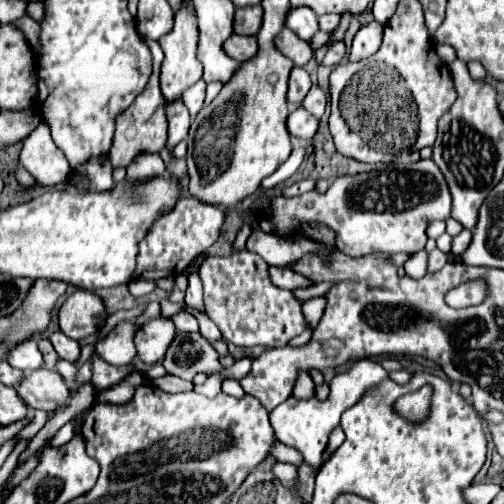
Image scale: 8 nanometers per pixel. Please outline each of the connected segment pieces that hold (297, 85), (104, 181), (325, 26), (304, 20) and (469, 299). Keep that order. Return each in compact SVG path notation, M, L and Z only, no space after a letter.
M294 66L294 70L290 72L290 84L288 84L288 102L290 104L302 104L302 100L306 98L308 90L310 90L312 82L310 76L304 68Z
M104 156L84 162L76 172L84 172L86 176L90 176L96 190L110 190L114 186L114 182L112 182L112 164Z
M324 14L320 16L320 30L322 32L332 32L340 22L340 14Z
M290 8L286 14L286 26L298 36L308 40L314 32L318 32L318 22L316 14L308 8Z
M477 279L476 282L466 282L464 286L450 290L446 296L446 302L452 308L466 308L466 306L480 304L484 298L486 298L484 280Z

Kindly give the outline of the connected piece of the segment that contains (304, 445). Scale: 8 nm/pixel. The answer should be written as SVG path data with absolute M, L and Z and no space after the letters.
M364 358L360 362L354 362L346 372L336 374L330 380L330 388L332 390L330 390L330 396L326 400L318 400L318 398L308 398L308 400L288 398L286 402L282 402L280 406L276 406L270 412L270 424L274 428L276 440L286 444L286 446L292 446L294 450L298 450L308 466L320 468L322 452L327 447L330 433L338 426L338 420L340 420L342 412L346 408L354 406L370 386L376 386L384 378L388 378L388 372L376 360Z

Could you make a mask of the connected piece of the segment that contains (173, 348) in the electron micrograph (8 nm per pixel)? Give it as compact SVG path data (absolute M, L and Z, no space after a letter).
M178 334L170 344L162 364L170 374L190 382L198 372L212 374L222 370L218 352L200 334Z

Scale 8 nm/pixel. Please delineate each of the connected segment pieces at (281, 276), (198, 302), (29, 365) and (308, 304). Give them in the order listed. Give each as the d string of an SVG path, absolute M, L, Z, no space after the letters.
M270 266L270 274L272 274L272 282L280 288L290 288L290 290L296 290L296 288L308 288L308 286L314 286L316 282L308 280L306 276L302 276L300 272L294 272L294 270L288 270L288 268L276 268L276 266Z
M198 272L188 276L188 290L186 290L184 302L186 302L188 306L194 306L194 308L198 308L198 310L204 310L204 302L202 302L202 286L200 286L200 276L198 276Z
M28 338L28 340L20 342L20 346L14 346L8 352L6 362L12 368L18 368L22 372L30 372L30 370L36 370L42 366L42 354L40 354L36 342L32 338Z
M318 296L318 298L310 298L304 302L304 316L308 322L308 328L316 328L318 320L322 318L322 310L326 308L326 298Z

